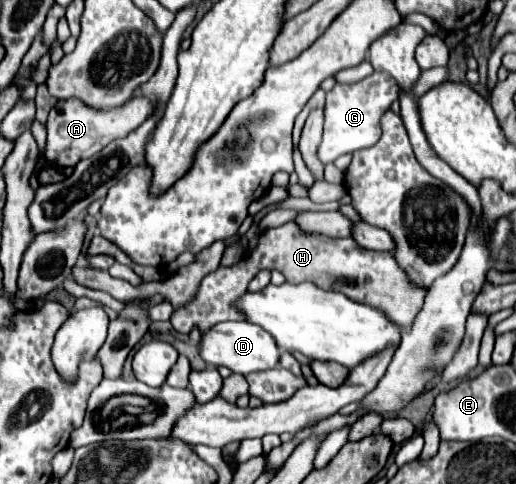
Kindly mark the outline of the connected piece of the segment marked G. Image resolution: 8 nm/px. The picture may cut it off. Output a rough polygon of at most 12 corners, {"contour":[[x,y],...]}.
{"contour":[[386,72],[326,94],[322,164],[370,148],[398,100]]}

